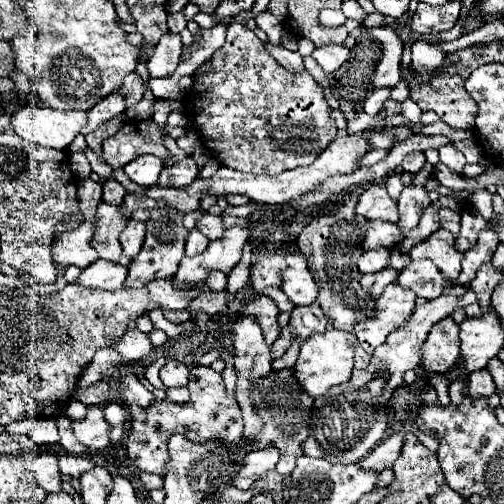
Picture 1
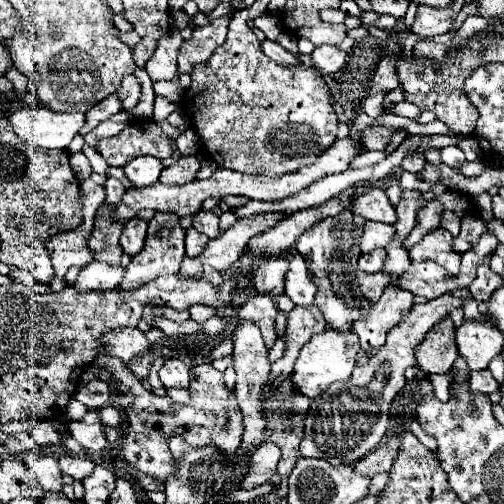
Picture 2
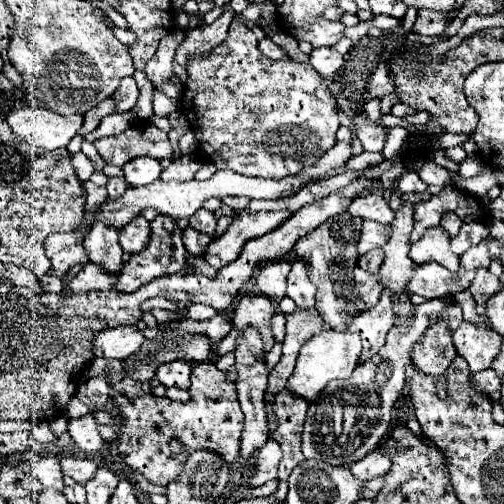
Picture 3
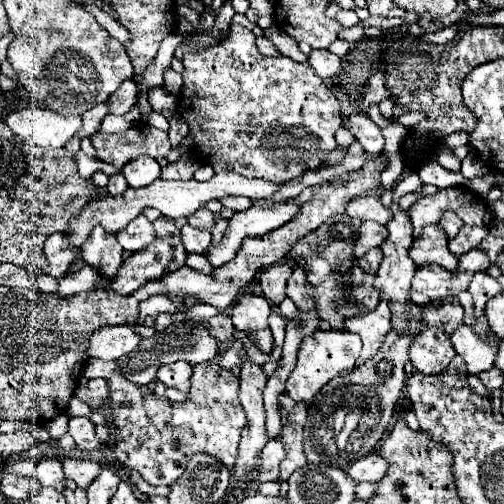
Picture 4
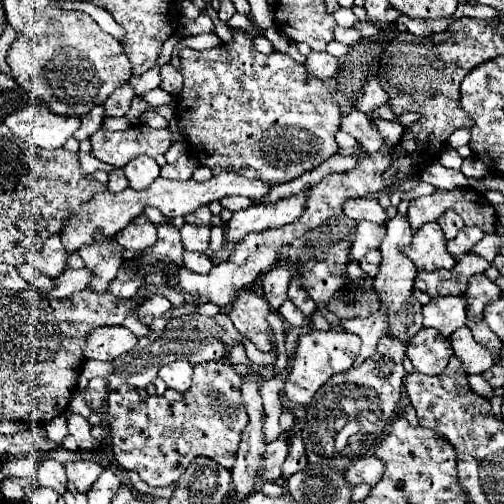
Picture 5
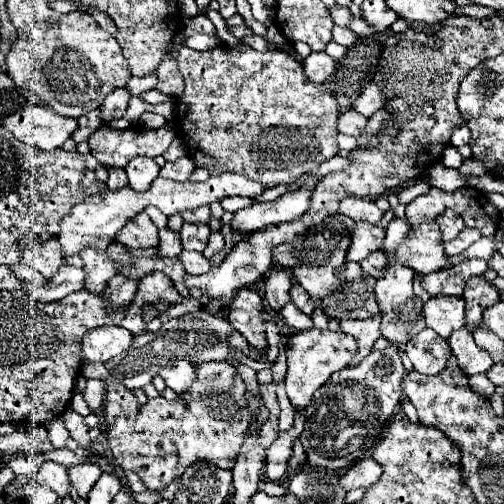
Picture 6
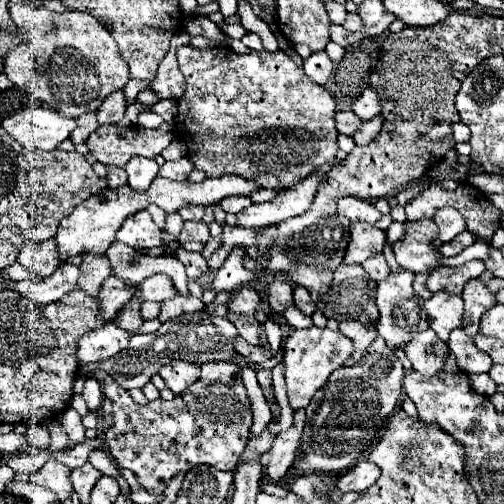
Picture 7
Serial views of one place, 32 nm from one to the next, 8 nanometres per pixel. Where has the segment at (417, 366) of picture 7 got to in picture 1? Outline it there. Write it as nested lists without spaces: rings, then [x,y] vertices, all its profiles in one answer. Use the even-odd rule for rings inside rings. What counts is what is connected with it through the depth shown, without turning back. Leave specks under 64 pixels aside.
[[[448,316],[432,326],[426,342],[420,348],[420,366],[428,372],[444,374],[460,358],[458,324]]]

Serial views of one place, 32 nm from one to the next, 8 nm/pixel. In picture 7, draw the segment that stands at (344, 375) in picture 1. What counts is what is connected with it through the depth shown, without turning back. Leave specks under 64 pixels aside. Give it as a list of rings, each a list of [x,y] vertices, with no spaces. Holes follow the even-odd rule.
[[[308,328],[308,330],[292,330],[284,344],[284,378],[286,378],[286,392],[288,402],[292,410],[306,408],[312,396],[318,388],[324,386],[328,376],[348,360],[352,354],[352,342],[346,336],[340,336],[340,332],[334,332],[330,328]]]

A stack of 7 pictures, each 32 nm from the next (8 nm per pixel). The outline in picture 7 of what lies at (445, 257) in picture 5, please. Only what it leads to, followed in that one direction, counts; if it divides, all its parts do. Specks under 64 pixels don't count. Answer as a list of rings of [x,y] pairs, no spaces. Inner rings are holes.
[[[430,218],[422,220],[406,220],[404,236],[392,248],[398,264],[410,272],[426,272],[428,268],[436,268],[440,262],[440,250],[432,248],[430,240],[436,236],[436,224]]]

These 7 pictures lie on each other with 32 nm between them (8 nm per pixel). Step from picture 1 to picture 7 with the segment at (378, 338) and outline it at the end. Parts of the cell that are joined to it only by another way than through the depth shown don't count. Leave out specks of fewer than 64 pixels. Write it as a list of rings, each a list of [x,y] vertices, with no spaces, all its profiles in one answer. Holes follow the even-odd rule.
[[[342,320],[338,330],[340,330],[340,334],[344,334],[346,338],[350,338],[350,340],[354,342],[354,352],[352,352],[352,356],[344,362],[344,366],[356,364],[356,362],[364,356],[364,352],[366,352],[368,346],[372,344],[372,340],[378,336],[376,324],[372,324],[372,328],[366,328],[366,324],[354,322],[354,320]]]

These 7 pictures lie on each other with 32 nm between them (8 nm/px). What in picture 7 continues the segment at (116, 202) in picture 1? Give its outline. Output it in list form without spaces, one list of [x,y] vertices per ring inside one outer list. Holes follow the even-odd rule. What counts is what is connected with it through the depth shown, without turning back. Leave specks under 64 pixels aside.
[[[110,166],[108,172],[106,172],[106,182],[108,182],[110,188],[118,188],[118,186],[126,184],[126,172],[124,172],[124,168]]]

